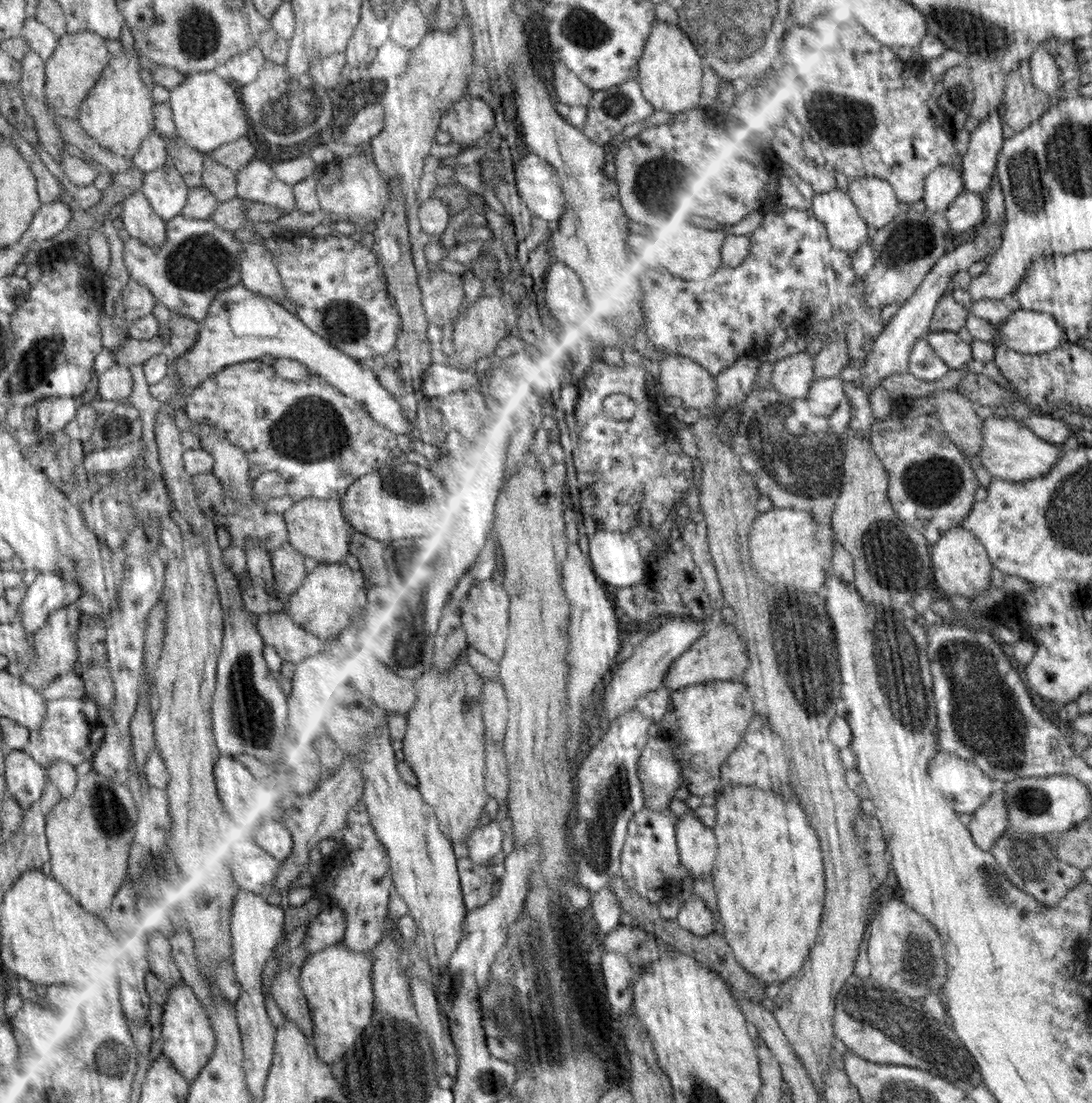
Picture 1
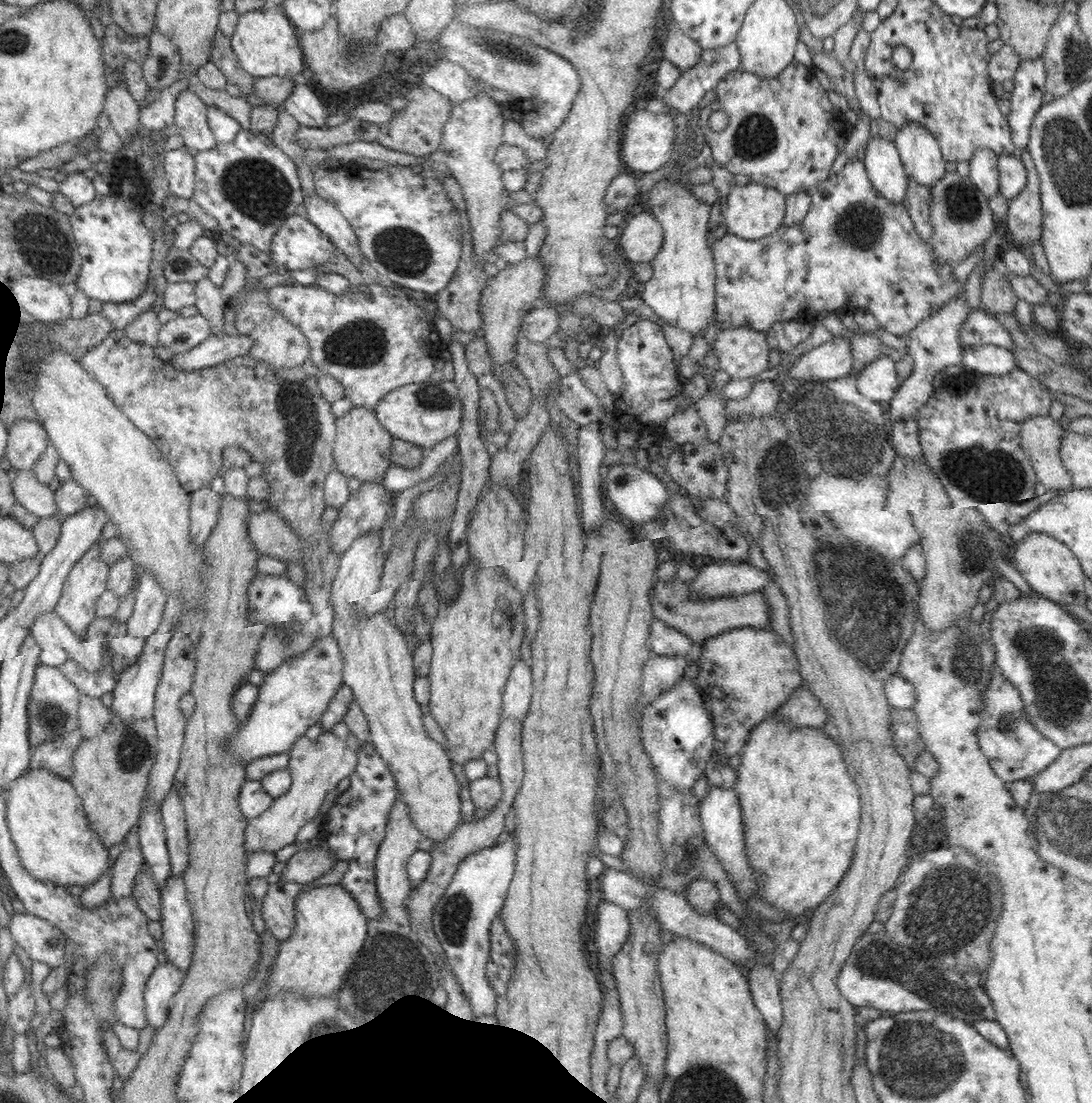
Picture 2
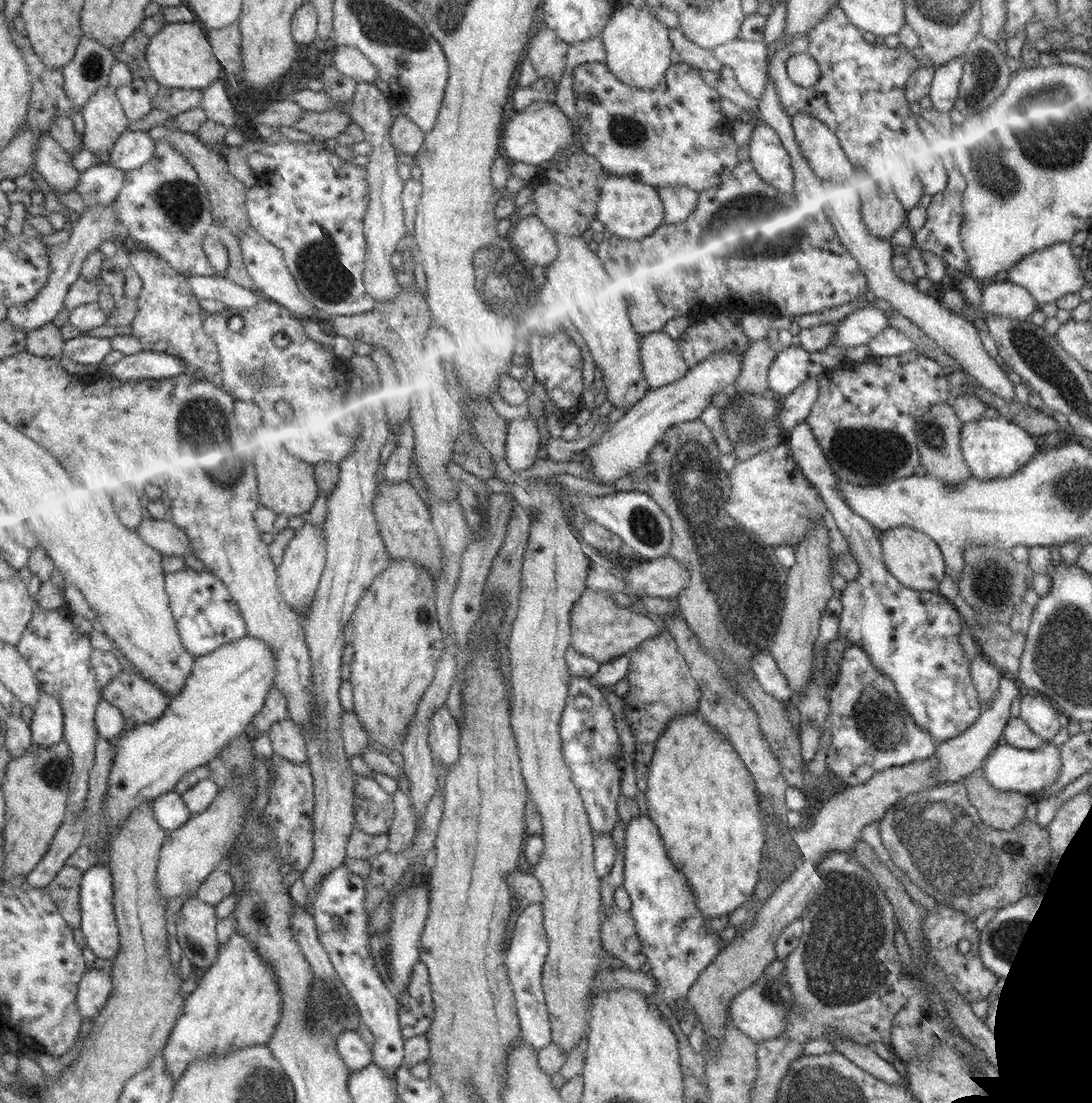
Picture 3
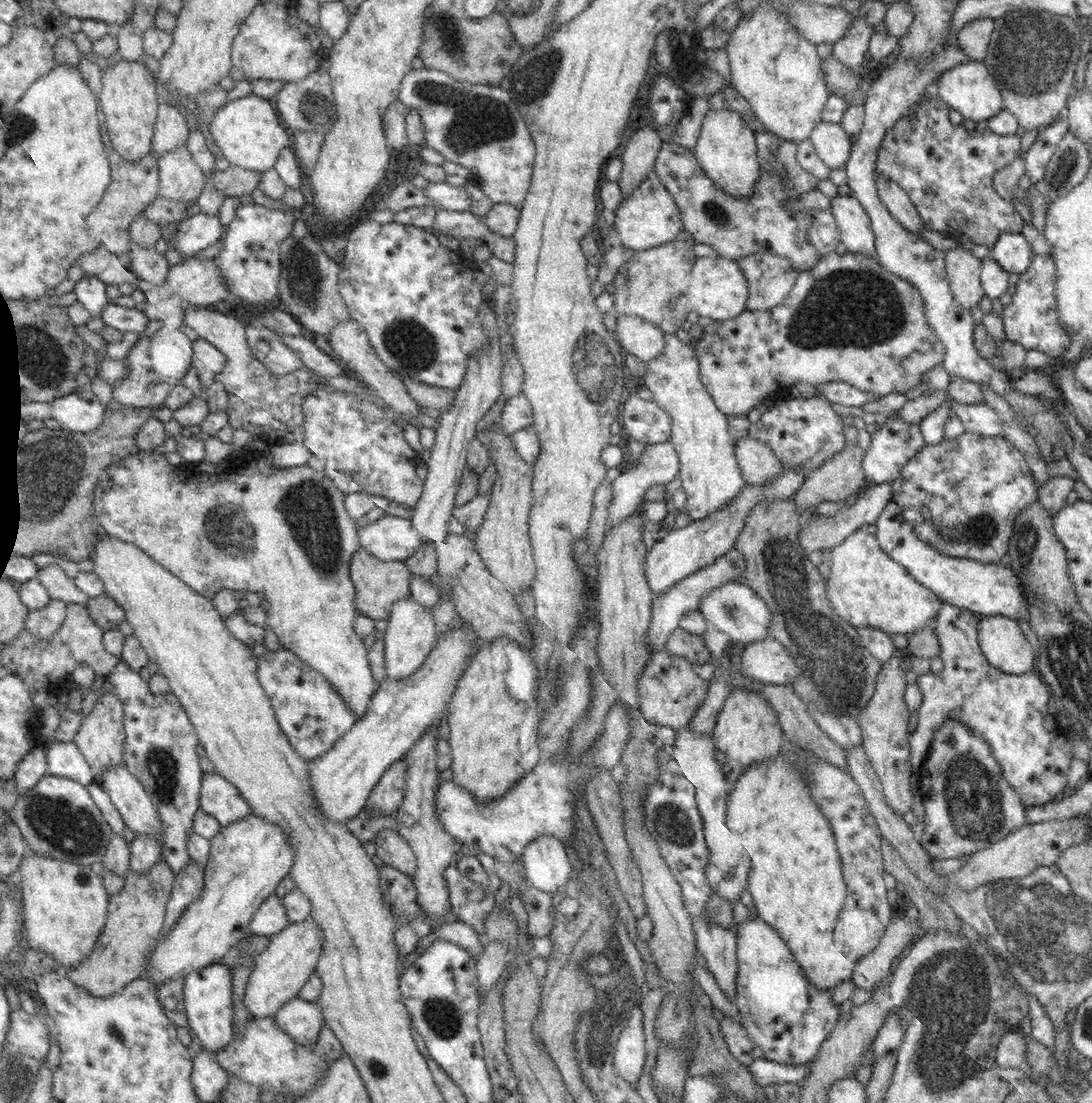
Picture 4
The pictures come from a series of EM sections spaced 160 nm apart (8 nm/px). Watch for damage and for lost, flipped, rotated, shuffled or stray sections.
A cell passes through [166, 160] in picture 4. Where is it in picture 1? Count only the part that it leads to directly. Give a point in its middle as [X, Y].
[140, 222]

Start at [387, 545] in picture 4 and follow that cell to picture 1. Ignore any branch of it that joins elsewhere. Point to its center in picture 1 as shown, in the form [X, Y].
[392, 502]

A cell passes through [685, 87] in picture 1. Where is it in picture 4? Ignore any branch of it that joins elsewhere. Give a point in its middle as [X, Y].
[726, 151]

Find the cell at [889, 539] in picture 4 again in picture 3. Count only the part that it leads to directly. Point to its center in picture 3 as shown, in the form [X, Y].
[1064, 495]

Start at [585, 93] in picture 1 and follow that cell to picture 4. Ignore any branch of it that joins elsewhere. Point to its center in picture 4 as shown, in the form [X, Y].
[639, 156]

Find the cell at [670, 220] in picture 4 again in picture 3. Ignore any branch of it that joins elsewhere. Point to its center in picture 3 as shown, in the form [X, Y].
[532, 137]

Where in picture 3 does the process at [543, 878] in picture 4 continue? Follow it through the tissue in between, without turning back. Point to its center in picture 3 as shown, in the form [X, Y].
[443, 734]

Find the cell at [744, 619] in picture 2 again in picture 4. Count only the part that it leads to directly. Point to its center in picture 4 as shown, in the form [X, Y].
[669, 691]

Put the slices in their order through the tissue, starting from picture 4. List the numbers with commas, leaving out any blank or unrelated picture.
4, 3, 2, 1

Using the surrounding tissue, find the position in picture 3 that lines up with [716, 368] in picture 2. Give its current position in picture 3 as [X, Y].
[632, 370]

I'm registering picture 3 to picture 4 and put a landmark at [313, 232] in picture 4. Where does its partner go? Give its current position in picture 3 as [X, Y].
[235, 159]

